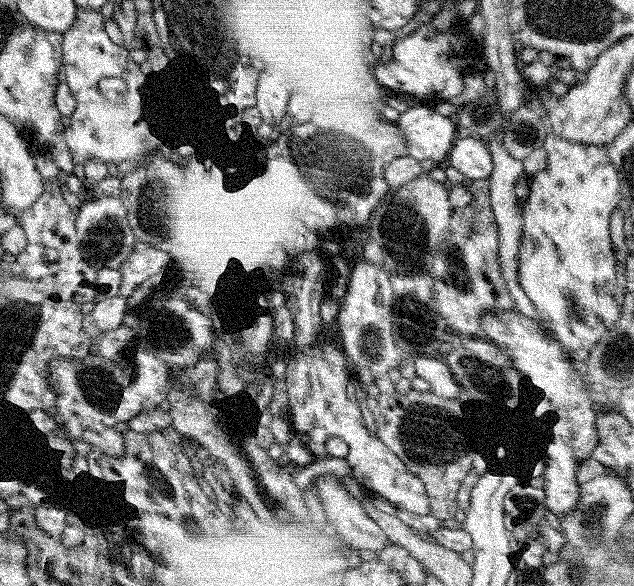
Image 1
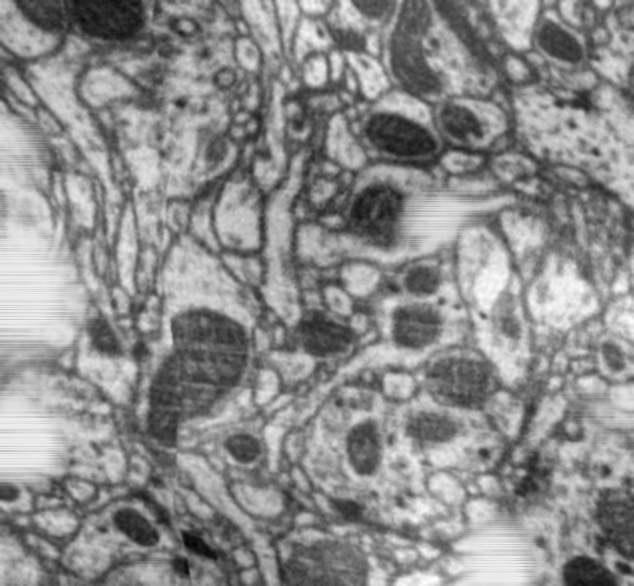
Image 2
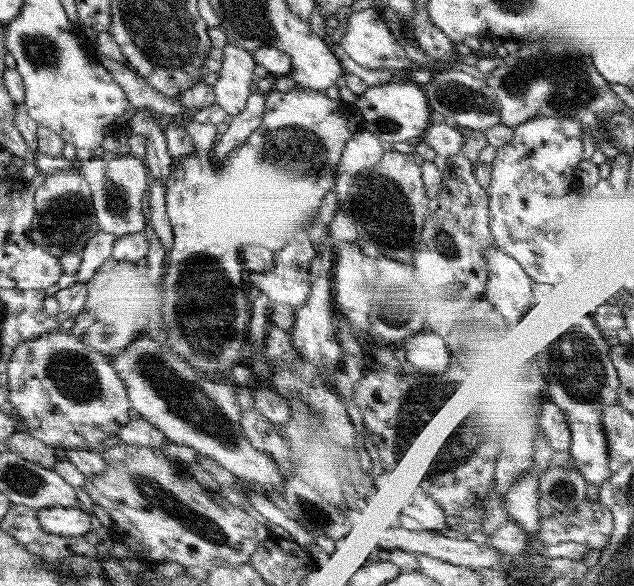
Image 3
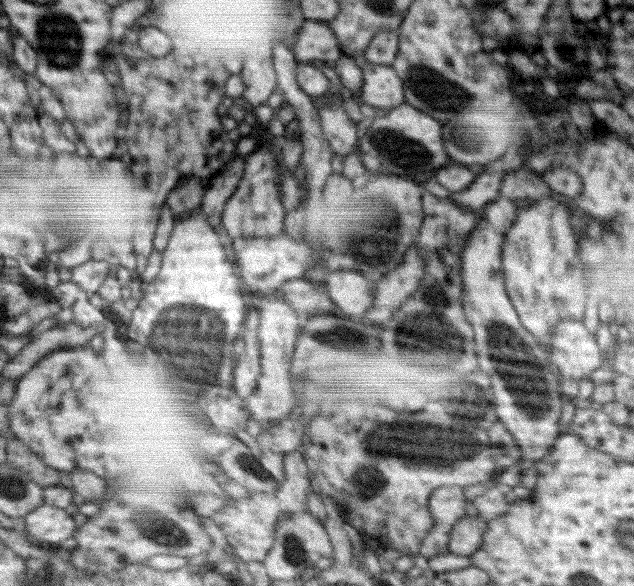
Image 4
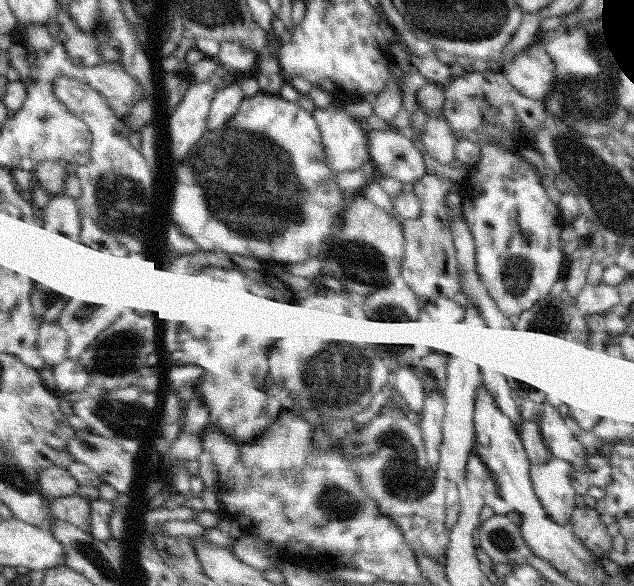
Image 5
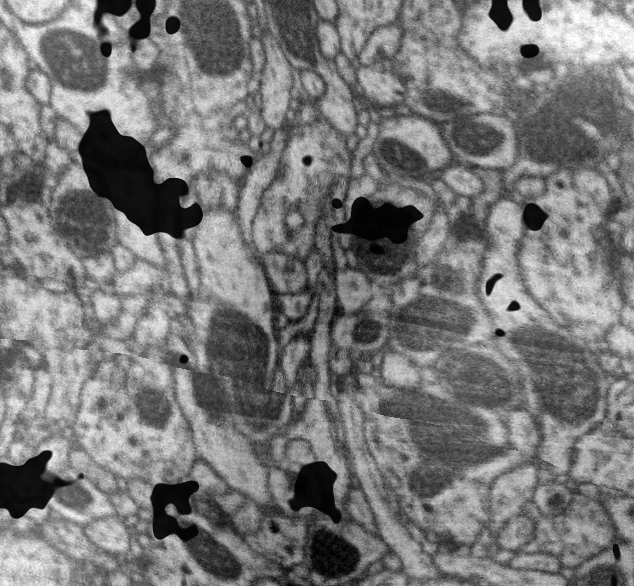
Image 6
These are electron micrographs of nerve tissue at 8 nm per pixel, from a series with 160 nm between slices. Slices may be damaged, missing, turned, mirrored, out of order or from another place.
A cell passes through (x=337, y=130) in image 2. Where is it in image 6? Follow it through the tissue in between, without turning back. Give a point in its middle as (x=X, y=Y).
(x=291, y=16)

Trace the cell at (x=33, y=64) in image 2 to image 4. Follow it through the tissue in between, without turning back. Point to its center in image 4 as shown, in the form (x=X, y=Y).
(x=69, y=35)

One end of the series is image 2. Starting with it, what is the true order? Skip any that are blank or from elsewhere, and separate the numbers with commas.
2, 4, 6, 3, 1, 5

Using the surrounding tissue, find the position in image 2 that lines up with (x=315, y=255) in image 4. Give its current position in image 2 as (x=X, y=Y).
(x=314, y=255)

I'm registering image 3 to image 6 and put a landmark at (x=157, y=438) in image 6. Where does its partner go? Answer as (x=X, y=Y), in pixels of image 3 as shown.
(x=84, y=406)

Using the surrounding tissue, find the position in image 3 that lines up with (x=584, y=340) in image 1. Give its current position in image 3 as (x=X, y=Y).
(x=559, y=274)

